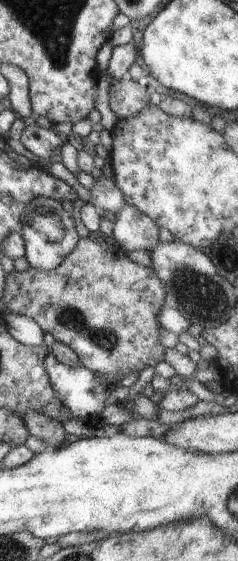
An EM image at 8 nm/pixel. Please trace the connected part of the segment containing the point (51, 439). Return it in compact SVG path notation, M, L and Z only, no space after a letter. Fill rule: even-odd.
M38 411L25 412L23 418L26 428L32 436L43 440L48 448L57 449L66 439L66 431L62 422L50 418Z

